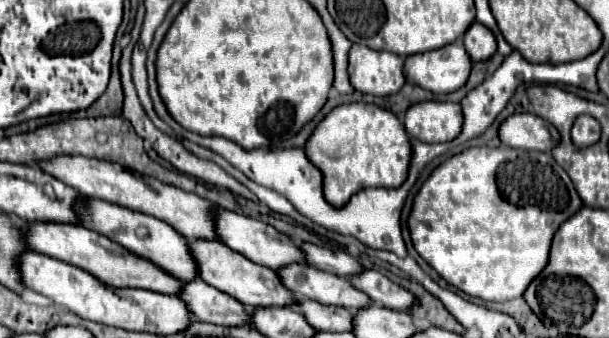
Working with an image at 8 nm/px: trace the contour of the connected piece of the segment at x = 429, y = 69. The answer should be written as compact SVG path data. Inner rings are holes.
M449 43L443 49L415 53L405 59L407 79L433 93L451 93L465 85L471 59L461 43Z

